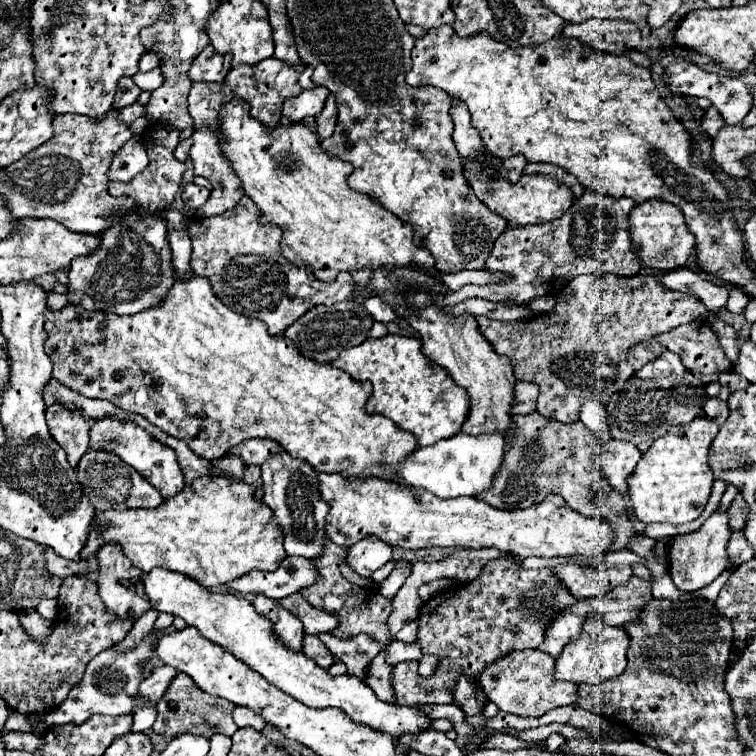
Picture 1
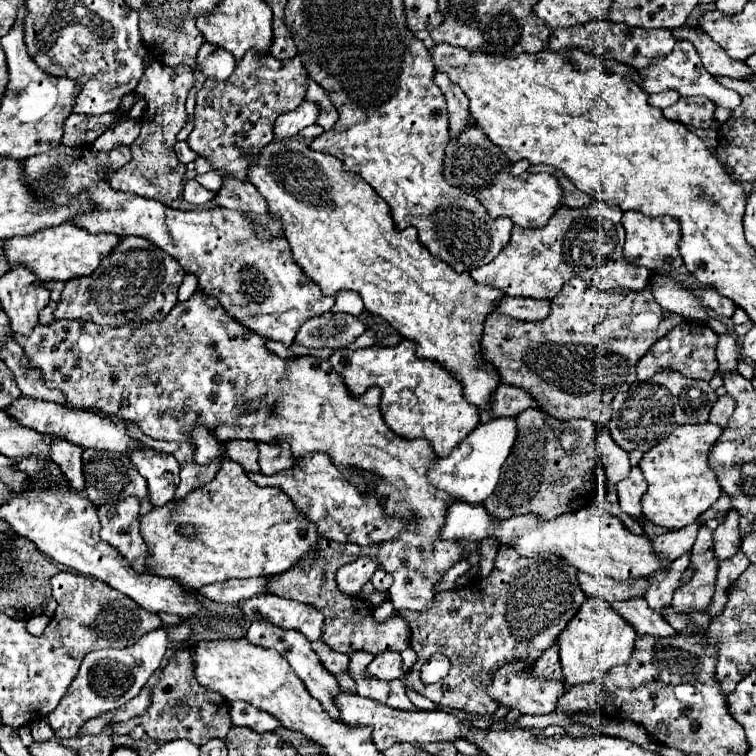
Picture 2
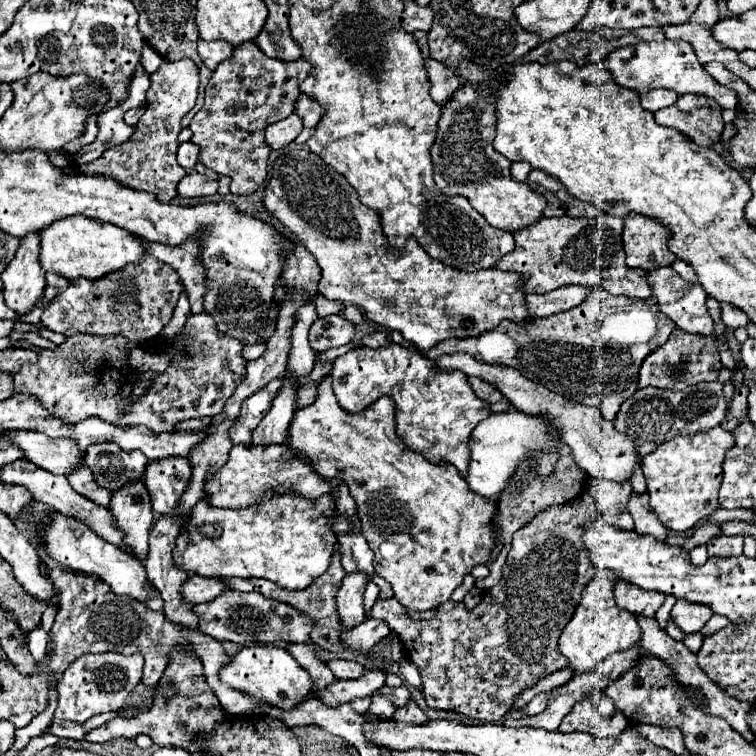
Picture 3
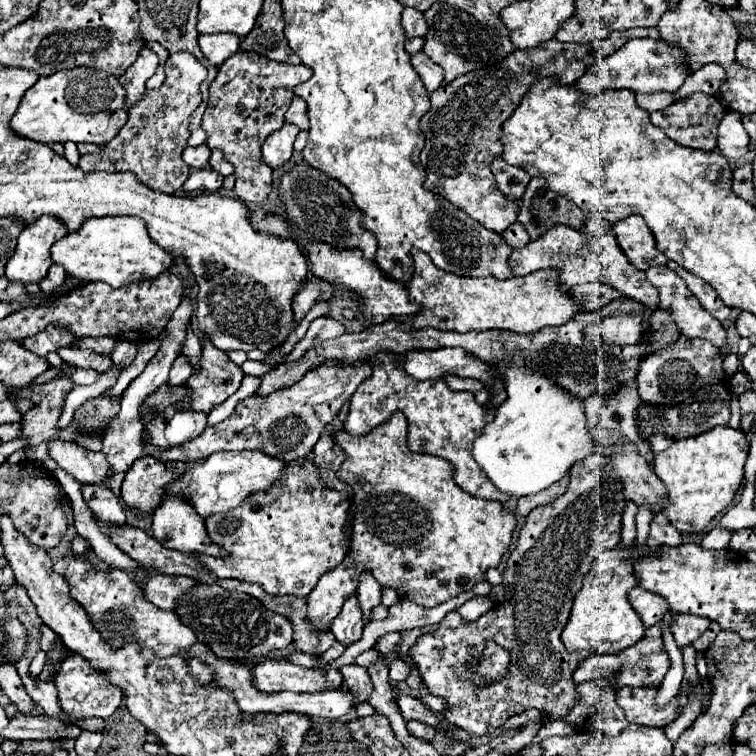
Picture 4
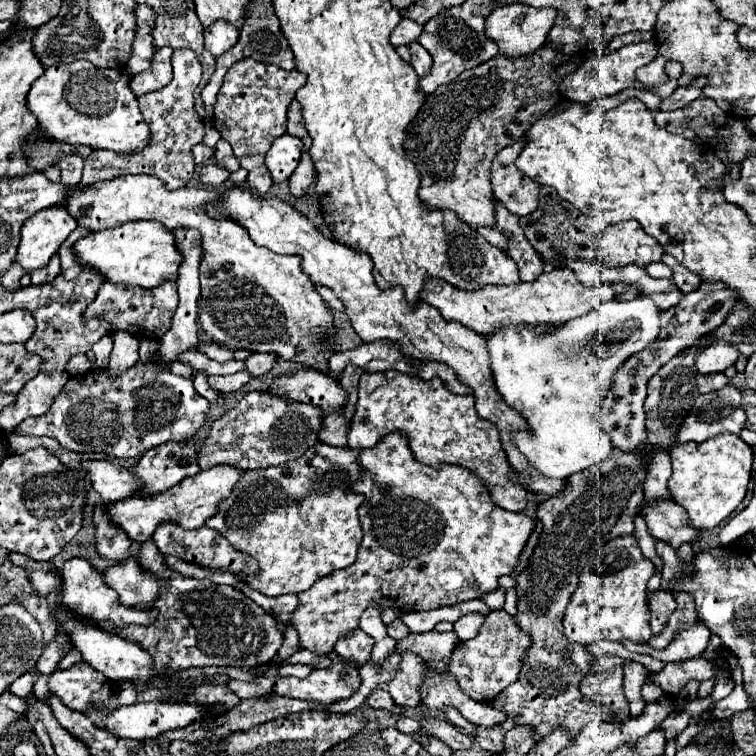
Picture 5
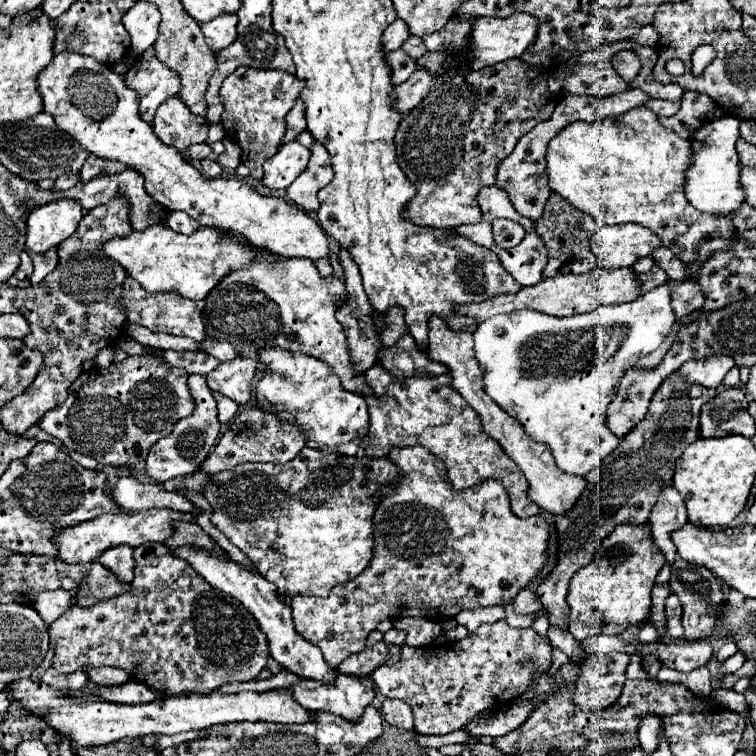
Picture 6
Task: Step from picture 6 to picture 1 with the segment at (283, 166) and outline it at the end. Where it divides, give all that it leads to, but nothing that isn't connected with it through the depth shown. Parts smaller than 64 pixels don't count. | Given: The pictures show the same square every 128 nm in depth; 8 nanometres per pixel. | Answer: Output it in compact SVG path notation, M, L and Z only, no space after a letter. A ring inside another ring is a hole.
M314 86L310 90L302 90L302 94L288 98L284 102L282 114L288 120L300 120L302 122L304 116L316 116L322 110L326 96L328 96L328 88L324 88L324 86Z

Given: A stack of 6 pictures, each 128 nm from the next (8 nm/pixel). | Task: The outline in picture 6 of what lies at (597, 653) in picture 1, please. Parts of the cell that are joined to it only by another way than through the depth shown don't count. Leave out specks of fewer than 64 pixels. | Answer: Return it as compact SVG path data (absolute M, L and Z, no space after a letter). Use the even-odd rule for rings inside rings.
M618 524L614 532L602 540L592 562L580 568L570 580L566 598L570 606L568 632L578 642L584 642L598 634L618 636L632 626L644 626L652 604L650 590L662 564L664 556L654 546L648 524Z

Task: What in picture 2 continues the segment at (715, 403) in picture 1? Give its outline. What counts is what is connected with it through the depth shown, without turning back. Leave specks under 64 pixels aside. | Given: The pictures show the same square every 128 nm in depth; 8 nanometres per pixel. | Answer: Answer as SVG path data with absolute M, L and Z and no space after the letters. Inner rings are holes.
M722 396L716 400L716 404L710 410L710 422L716 422L716 424L722 422L722 428L724 428L732 412L734 412L734 400L730 396Z

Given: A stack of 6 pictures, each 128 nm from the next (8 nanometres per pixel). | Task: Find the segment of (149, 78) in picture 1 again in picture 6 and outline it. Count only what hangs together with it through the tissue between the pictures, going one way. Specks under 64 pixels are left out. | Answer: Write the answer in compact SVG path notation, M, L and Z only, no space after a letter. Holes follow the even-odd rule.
M180 94L170 96L158 106L152 128L164 144L178 148L180 154L184 154L192 144L206 142L208 138L208 120L192 114L180 100ZM90 154L88 160L86 160L84 166L82 166L80 178L82 178L84 182L90 182L90 180L94 180L94 178L98 178L98 176L120 174L120 172L124 172L124 170L128 170L126 164L110 162L110 160L104 160L104 158L100 158L100 156L92 156L92 154Z

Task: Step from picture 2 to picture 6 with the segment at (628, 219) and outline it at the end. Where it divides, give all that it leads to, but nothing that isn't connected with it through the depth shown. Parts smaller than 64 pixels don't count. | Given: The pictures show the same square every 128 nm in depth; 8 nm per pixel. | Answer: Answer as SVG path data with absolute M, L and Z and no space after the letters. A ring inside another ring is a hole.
M618 224L602 226L592 238L590 246L600 260L600 266L606 270L630 268L638 258L650 256L658 250L660 238L640 224Z

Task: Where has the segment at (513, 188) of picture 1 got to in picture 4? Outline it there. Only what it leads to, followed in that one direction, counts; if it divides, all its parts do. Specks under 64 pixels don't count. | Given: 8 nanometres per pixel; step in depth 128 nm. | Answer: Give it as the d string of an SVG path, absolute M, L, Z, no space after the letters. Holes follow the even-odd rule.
M634 28L628 32L612 32L608 38L594 44L566 44L560 40L548 40L536 48L524 48L512 52L496 68L476 70L440 86L432 96L432 108L422 118L422 130L426 144L420 154L428 178L426 188L440 194L470 218L484 224L488 230L502 234L516 222L520 214L520 202L508 200L490 170L500 150L500 128L502 122L520 104L524 90L530 88L532 80L540 76L558 76L562 84L572 84L584 76L588 66L596 60L610 56L630 38L660 38L658 28Z

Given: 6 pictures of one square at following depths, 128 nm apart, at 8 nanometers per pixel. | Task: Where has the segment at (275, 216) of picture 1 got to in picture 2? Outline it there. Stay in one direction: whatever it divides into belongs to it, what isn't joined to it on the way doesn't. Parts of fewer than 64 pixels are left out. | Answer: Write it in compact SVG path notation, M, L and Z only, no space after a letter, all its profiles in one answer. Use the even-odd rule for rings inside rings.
M300 138L270 142L258 156L248 156L248 180L266 198L268 212L280 220L284 236L292 248L294 262L306 276L320 284L324 294L356 290L368 312L382 316L404 338L418 344L418 358L432 360L442 364L446 370L454 370L452 376L464 386L464 398L480 410L480 424L496 418L492 412L492 394L500 384L500 374L494 364L480 356L484 318L500 300L500 292L496 292L496 288L480 288L472 284L468 274L458 274L448 264L432 256L420 244L416 228L396 228L388 204L356 172L348 172L332 154L310 150L310 146Z

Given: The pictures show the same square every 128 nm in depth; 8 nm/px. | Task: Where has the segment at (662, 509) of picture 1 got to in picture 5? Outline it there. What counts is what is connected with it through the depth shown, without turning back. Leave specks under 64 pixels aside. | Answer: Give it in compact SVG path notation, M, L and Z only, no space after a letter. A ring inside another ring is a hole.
M730 432L704 442L686 442L670 448L672 476L668 480L668 490L672 498L688 512L692 528L716 528L736 510L748 490L752 458L752 448Z

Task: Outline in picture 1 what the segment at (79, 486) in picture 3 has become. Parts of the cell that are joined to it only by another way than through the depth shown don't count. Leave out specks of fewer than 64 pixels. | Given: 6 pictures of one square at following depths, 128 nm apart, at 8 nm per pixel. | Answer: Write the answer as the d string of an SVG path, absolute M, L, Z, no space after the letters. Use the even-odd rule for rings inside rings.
M54 402L46 408L48 430L52 438L68 454L68 462L76 468L78 460L88 452L88 428L90 420L84 416L84 410L66 408L62 402Z

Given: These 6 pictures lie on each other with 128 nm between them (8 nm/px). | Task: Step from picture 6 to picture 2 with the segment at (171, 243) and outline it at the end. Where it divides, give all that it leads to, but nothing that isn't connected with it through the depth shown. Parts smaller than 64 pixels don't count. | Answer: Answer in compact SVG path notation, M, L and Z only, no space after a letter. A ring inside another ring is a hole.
M62 222L60 226L40 230L32 236L14 236L14 238L6 240L2 254L4 254L10 270L24 266L36 276L38 284L46 284L48 280L66 282L76 276L92 274L96 264L100 264L100 260L108 252L112 252L112 248L118 244L118 240L120 238L116 238L116 234L106 234L106 232L90 234L82 228L76 228L72 222Z

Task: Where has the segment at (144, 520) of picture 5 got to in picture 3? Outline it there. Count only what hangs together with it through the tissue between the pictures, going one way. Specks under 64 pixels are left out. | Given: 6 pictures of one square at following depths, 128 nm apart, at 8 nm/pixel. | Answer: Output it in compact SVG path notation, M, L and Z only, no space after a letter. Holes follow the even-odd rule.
M286 444L274 446L234 446L230 450L228 462L208 478L206 494L212 506L220 508L244 508L257 504L258 496L268 490L278 490L281 494L285 489L293 489L305 498L318 498L322 494L336 496L338 484L316 474L308 462L300 458L300 454L292 452Z

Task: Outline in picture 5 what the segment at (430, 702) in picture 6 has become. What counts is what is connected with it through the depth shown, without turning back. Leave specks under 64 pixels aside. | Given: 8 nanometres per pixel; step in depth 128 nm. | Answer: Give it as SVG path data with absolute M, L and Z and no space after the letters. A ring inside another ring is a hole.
M492 610L476 638L460 642L450 658L450 672L458 678L460 688L478 702L490 702L508 684L518 680L522 654L530 646L530 636L520 632L510 614L504 610ZM404 654L400 668L394 676L394 680L388 686L388 694L392 696L392 700L400 706L410 706L414 708L420 702L418 696L418 688L422 684L422 676L430 666L424 664L418 656L414 654Z

